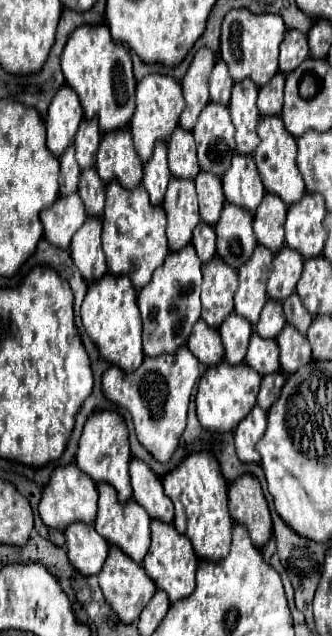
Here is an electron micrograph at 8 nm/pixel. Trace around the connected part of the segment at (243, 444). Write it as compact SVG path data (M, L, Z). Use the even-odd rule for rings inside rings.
M255 405L253 411L235 429L235 449L241 461L257 463L261 459L255 449L255 443L263 437L265 427L267 427L267 415L259 405Z

